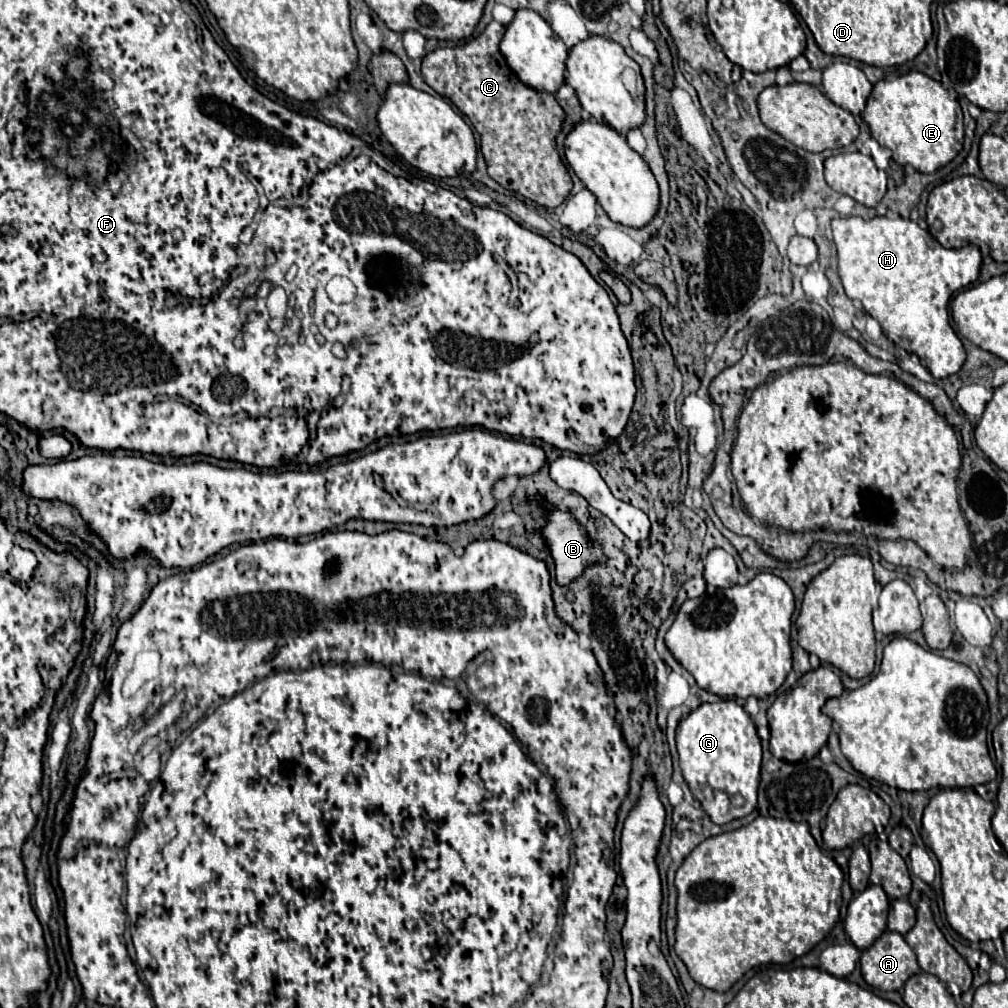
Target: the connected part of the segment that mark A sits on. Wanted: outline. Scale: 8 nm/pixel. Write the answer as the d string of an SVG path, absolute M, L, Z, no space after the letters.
M883 931L881 937L861 951L861 973L867 985L881 991L901 991L903 983L917 975L919 963L901 933Z

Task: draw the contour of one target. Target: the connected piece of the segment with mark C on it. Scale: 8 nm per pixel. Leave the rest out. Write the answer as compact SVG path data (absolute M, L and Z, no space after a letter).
M491 21L481 35L473 37L471 41L467 41L463 45L429 51L423 57L421 75L431 89L435 89L439 95L447 97L463 115L469 117L471 125L475 127L475 131L481 137L481 153L485 157L491 179L495 179L507 191L513 191L515 195L531 199L539 205L559 207L573 187L569 171L563 165L563 161L555 149L555 135L561 131L565 113L551 93L531 89L531 87L523 85L523 81L519 81L519 77L515 77L515 71L507 65L505 57L499 51L499 41L503 37L503 31L505 31L505 27L501 23Z

